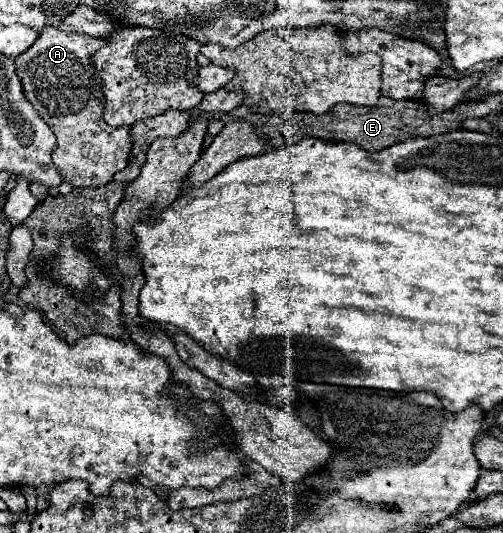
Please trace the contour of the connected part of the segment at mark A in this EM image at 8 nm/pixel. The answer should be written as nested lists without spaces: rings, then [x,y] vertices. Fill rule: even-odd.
[[[48,27],[28,51],[16,57],[16,73],[20,75],[26,99],[56,133],[58,147],[52,153],[52,161],[62,179],[74,187],[104,185],[112,181],[114,173],[124,169],[120,167],[120,161],[126,161],[132,149],[128,125],[110,127],[102,121],[102,79],[92,63],[92,55],[104,45],[106,39]]]

